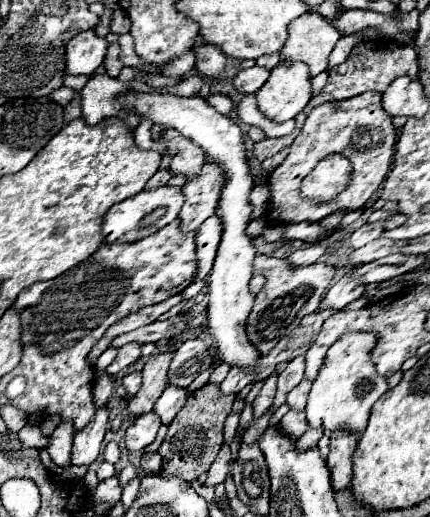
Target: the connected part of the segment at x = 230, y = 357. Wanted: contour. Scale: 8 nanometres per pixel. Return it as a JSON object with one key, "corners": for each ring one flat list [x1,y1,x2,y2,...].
{"corners":[[130,91,120,97,122,103,134,107,138,115,150,117,152,123,160,123,172,129,178,129,182,135,198,143,208,157,218,161,226,173,226,189,222,189,222,201,218,205,218,217,224,223,224,235,218,247,218,255,214,261,214,267,208,275,208,327,214,339,214,345,228,365,242,365,244,369,250,369,252,375,256,371,256,363,260,359,260,353,250,345,246,337,246,313,250,313,250,305,254,305,254,295,248,289,248,283,252,279,252,261,256,255,256,249,252,247,252,237,246,233,246,225,250,221,252,207,248,203,248,195,254,185,252,171,248,169,246,161,246,149,242,143,242,131,240,127,228,119,226,115,218,113,214,107,208,105,204,97,176,97,168,93,136,93]]}

